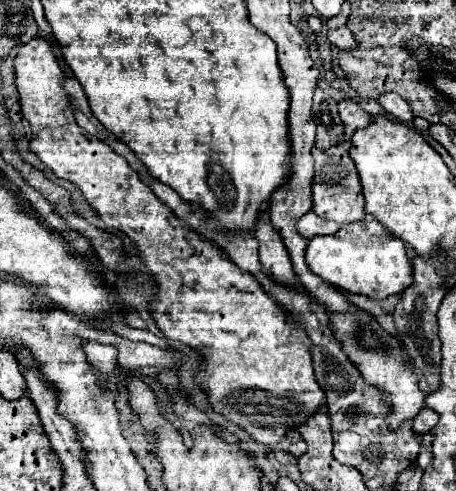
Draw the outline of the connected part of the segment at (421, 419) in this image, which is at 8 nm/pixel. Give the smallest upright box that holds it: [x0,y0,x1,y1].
[413,408,437,434]

